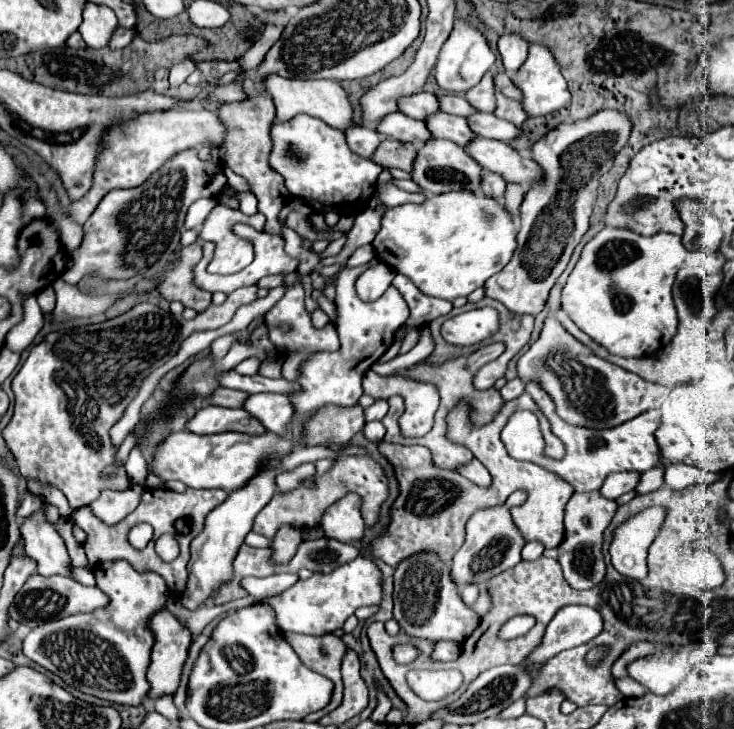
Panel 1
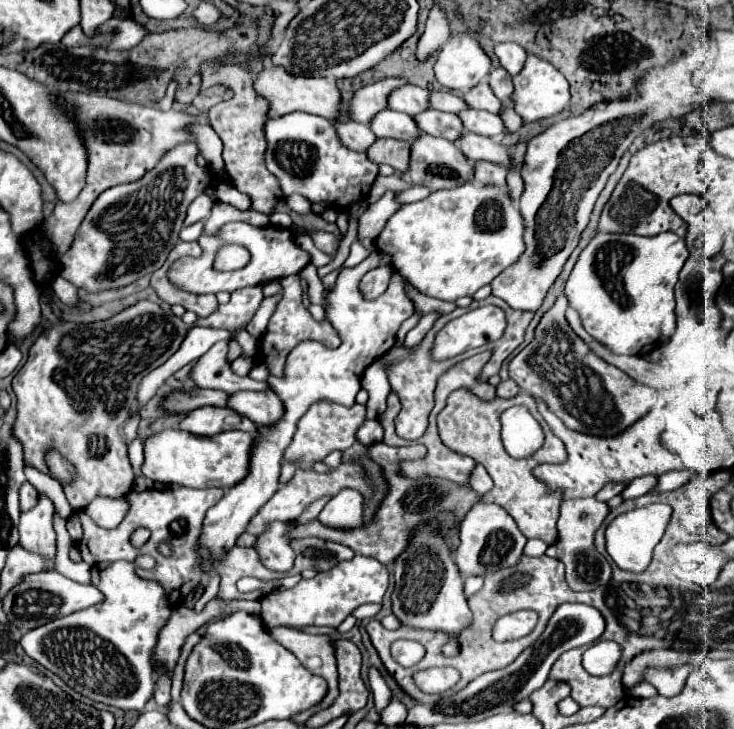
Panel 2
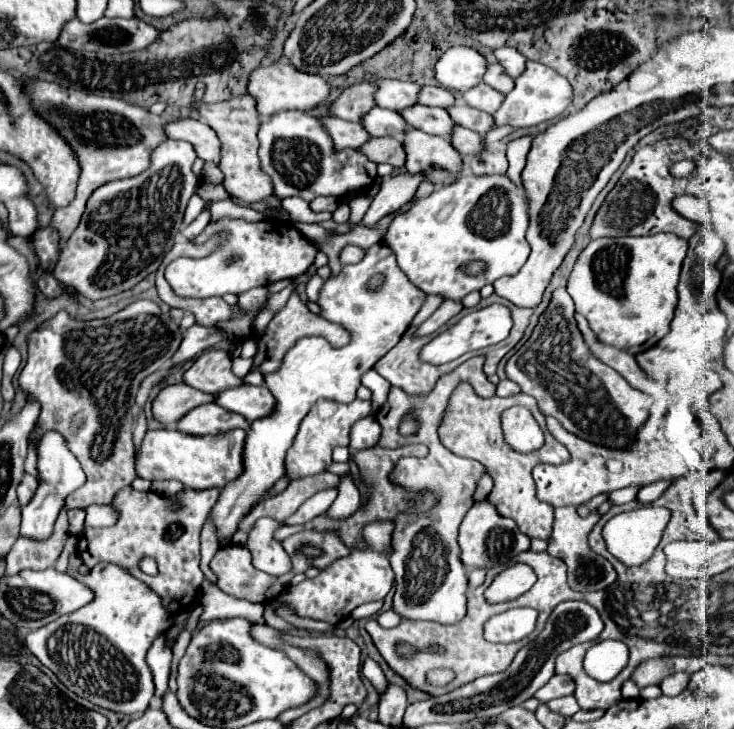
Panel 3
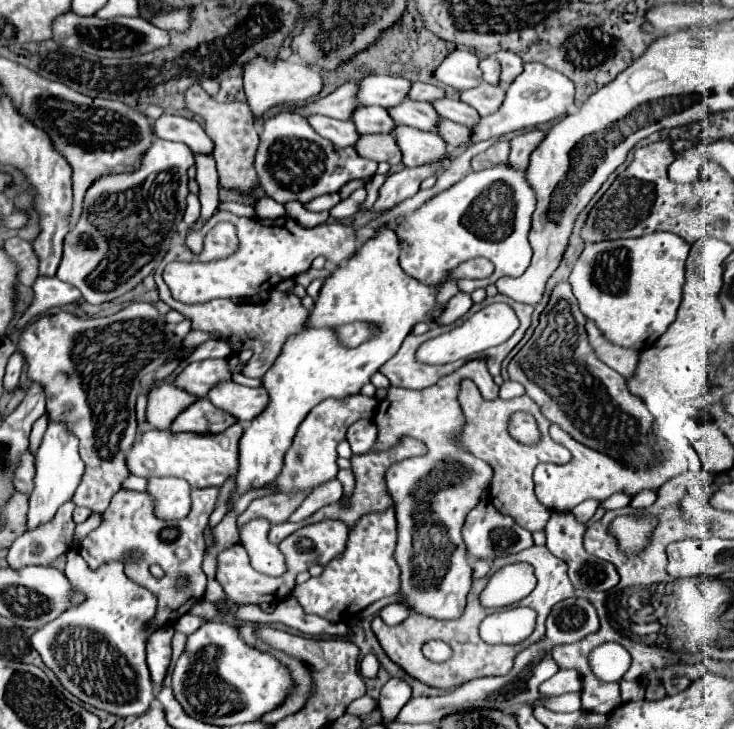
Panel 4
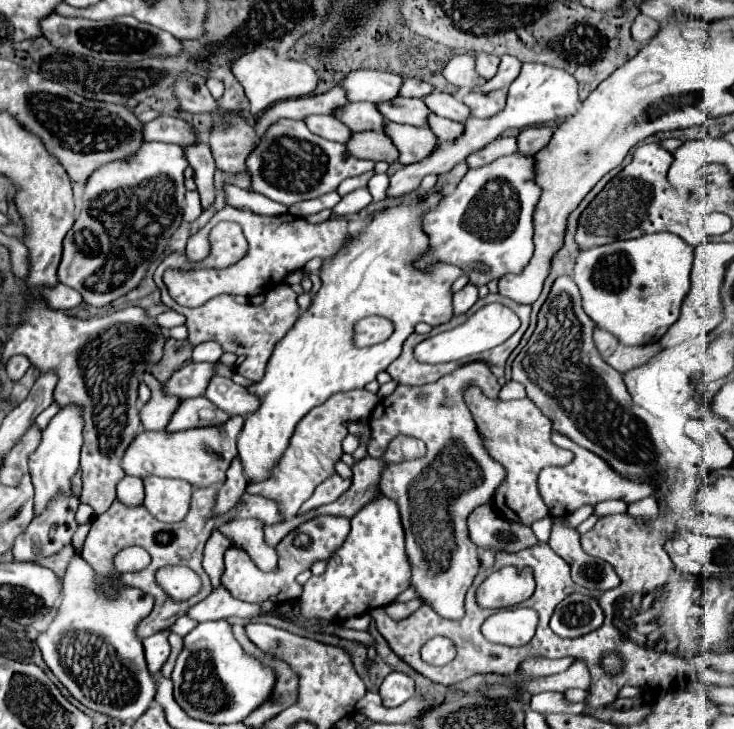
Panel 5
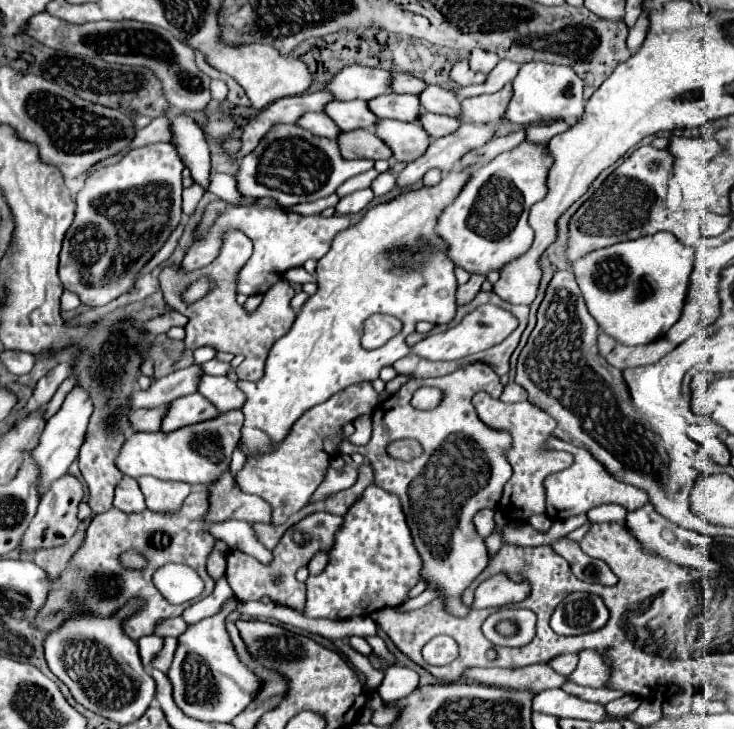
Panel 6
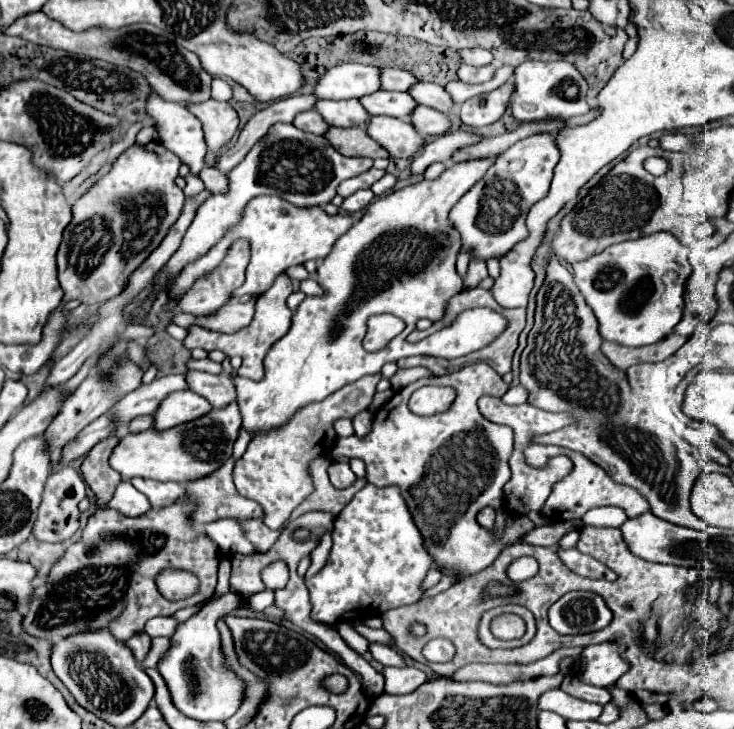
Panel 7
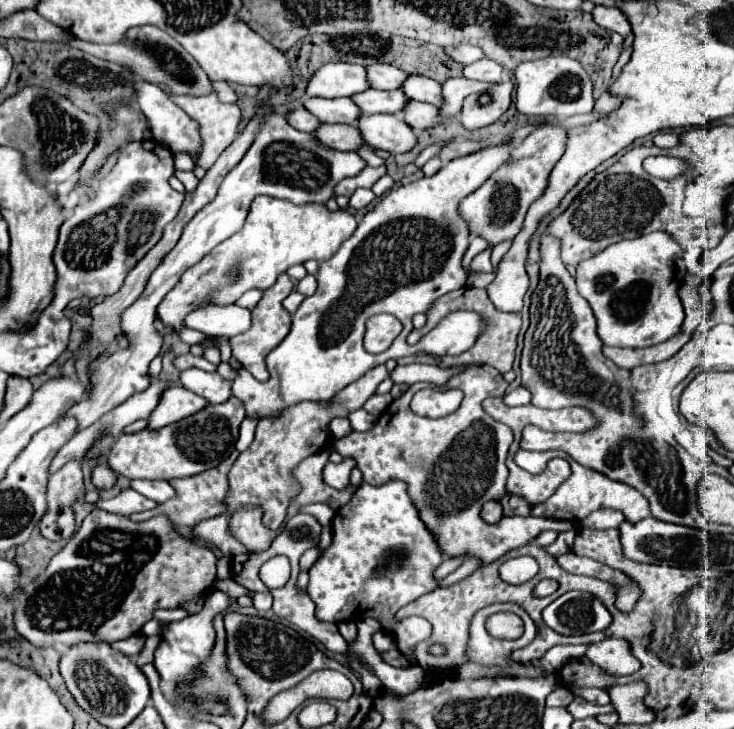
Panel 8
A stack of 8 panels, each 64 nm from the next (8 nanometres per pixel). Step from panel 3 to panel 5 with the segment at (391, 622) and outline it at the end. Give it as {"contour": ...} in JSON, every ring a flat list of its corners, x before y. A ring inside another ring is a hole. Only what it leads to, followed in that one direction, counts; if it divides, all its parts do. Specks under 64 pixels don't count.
{"contour":[[414,598,410,602,394,602,394,604,388,604,386,606,386,612,392,616,392,618,406,618,410,616,416,608,420,608,424,602,422,598]]}

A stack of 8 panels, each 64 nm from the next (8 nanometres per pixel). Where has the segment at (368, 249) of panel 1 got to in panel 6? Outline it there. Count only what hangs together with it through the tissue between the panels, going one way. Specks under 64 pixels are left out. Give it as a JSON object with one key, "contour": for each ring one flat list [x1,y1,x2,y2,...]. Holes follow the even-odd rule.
{"contour":[[260,198,252,204,244,204,238,208,232,208,232,212,226,212,224,220,220,220,220,224,216,224,216,228,212,228,214,234,208,236,208,240,200,240,200,244,196,244,196,248,188,250,188,254,182,260,182,268,186,272,194,272,198,268,208,266,212,260,216,260,216,256,222,248,224,232,230,229,239,230,254,242,254,254,250,256,248,264,245,264,240,271,237,294,245,296,264,294,286,270,290,270,294,266,302,266,310,258,320,260,328,252,334,236,338,232,346,230,348,226,350,226,348,216,330,216,330,218,324,218,320,214,302,216,298,212,292,212,292,210,280,206,276,200]]}

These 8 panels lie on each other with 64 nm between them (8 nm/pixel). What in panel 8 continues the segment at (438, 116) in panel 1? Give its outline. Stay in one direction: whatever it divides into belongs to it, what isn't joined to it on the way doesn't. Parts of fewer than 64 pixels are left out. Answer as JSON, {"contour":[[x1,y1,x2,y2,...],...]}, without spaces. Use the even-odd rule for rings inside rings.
{"contour":[[368,88,350,98,364,114,380,114,380,112,396,114,404,108,404,100,408,100,400,90,376,90,376,88]]}

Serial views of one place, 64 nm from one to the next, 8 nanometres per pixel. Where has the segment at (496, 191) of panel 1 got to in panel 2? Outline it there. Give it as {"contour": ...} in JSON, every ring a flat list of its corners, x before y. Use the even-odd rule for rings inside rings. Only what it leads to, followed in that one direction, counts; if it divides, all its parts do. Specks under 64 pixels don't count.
{"contour":[[474,162,474,180,478,184,506,184,506,166,498,162]]}

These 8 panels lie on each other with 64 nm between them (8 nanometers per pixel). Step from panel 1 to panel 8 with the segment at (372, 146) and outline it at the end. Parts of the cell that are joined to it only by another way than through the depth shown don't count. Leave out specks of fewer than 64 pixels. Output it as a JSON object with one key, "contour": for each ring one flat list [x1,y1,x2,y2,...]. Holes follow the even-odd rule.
{"contour":[[302,106,292,108,292,112,288,112,286,120,290,126,294,126,300,132,314,132,320,126,320,122,310,112,306,112]]}

